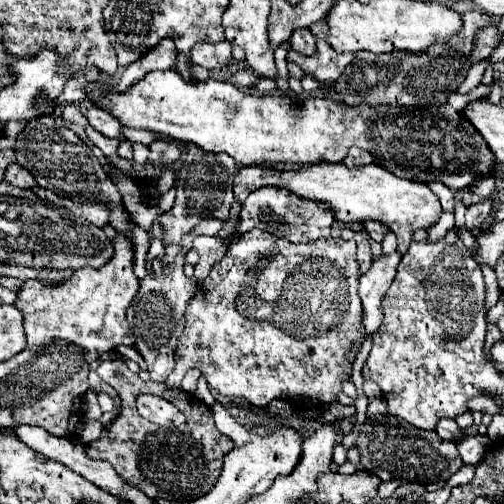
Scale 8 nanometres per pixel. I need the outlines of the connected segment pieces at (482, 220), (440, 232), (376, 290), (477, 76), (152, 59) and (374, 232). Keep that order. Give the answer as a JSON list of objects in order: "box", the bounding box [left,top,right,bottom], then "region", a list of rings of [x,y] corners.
[{"box":[466,202,492,230],"region":[[[480,202],[480,204],[468,206],[468,210],[466,210],[466,228],[468,230],[482,230],[490,216],[492,216],[490,202]]]},{"box":[427,212,454,242],"region":[[[442,212],[438,222],[427,230],[427,242],[435,242],[443,238],[448,231],[454,228],[454,224],[454,212]]]},{"box":[358,252,402,334],"region":[[[400,252],[380,256],[372,262],[370,270],[360,276],[358,294],[362,298],[364,312],[366,312],[366,318],[364,318],[366,334],[374,334],[382,324],[382,304],[380,302],[396,276],[400,258],[402,258]]]},{"box":[457,60,487,95],"region":[[[483,60],[472,65],[470,70],[468,71],[468,74],[464,82],[462,82],[462,84],[457,89],[457,92],[459,94],[462,94],[462,95],[467,94],[474,87],[476,87],[477,85],[481,83],[482,76],[487,67],[487,61],[486,62],[485,61],[486,60]]]},{"box":[118,38,178,90],"region":[[[162,38],[158,42],[158,46],[154,46],[146,54],[142,54],[136,62],[132,62],[124,70],[124,74],[118,82],[118,90],[126,90],[126,86],[132,86],[134,82],[138,82],[138,78],[142,78],[144,74],[148,74],[152,70],[170,70],[170,68],[174,68],[176,66],[176,56],[178,56],[178,50],[174,46],[174,40]]]},{"box":[364,220,386,242],"region":[[[370,220],[370,222],[366,222],[366,224],[364,224],[364,228],[368,230],[368,234],[370,234],[370,238],[372,238],[372,240],[380,242],[380,240],[384,238],[384,230],[386,230],[386,228],[384,228],[380,222]]]}]

